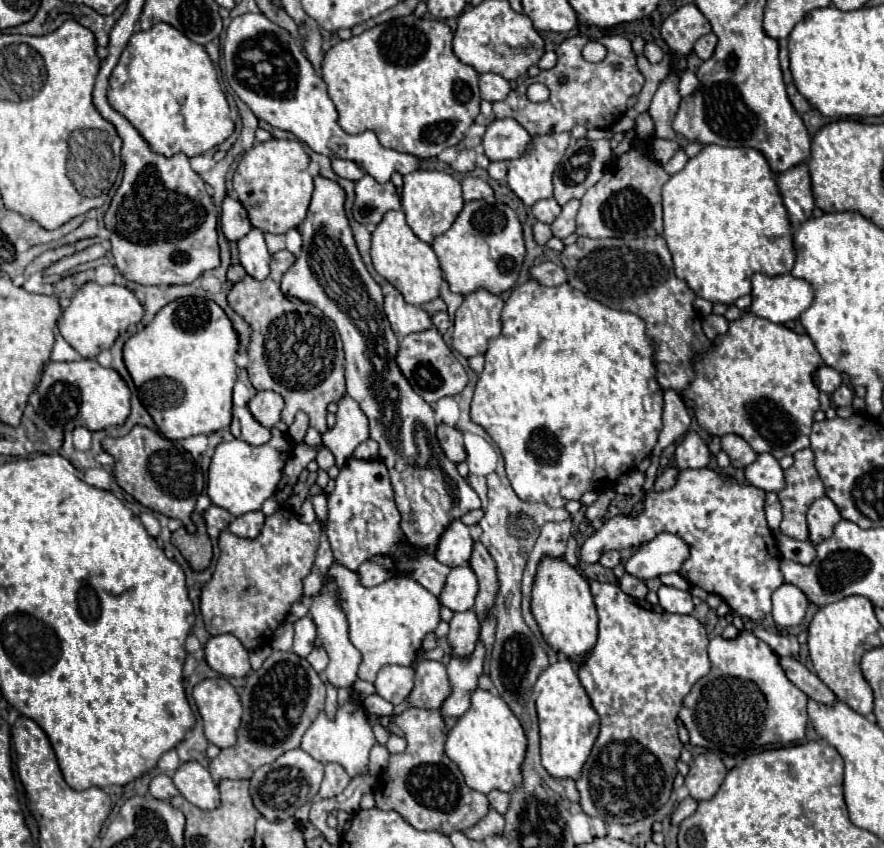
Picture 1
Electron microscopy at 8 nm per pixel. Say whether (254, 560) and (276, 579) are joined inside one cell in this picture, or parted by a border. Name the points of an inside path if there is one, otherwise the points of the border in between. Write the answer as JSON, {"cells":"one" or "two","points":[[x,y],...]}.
{"cells":"one","points":[[275,576]]}

